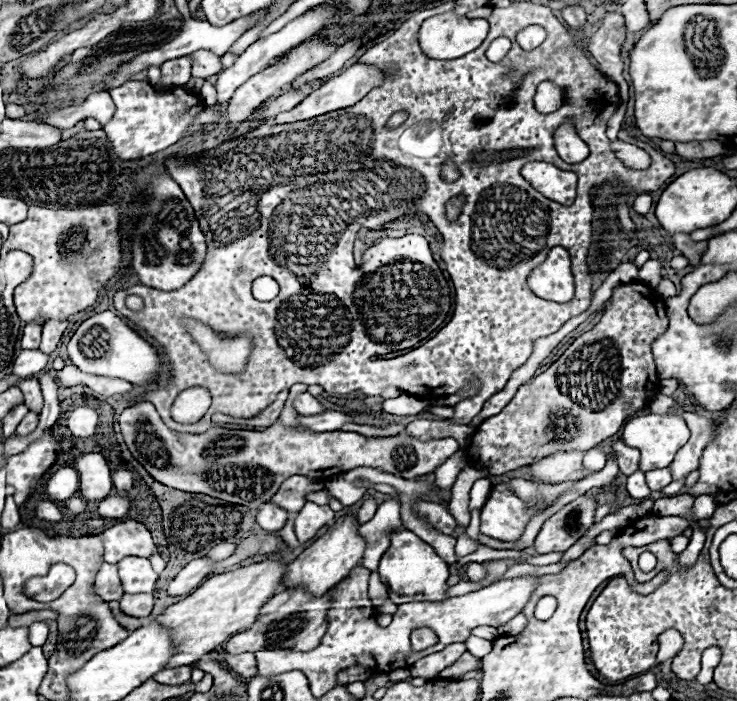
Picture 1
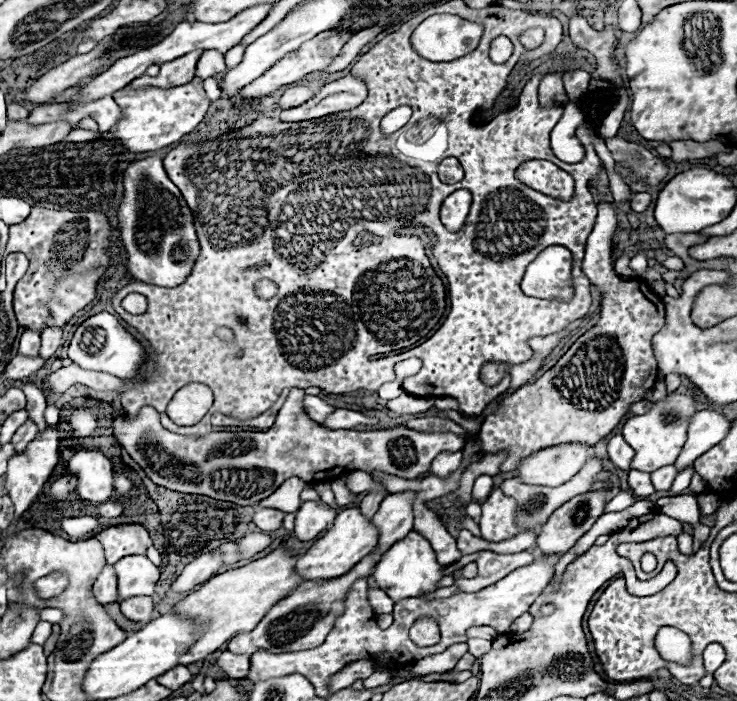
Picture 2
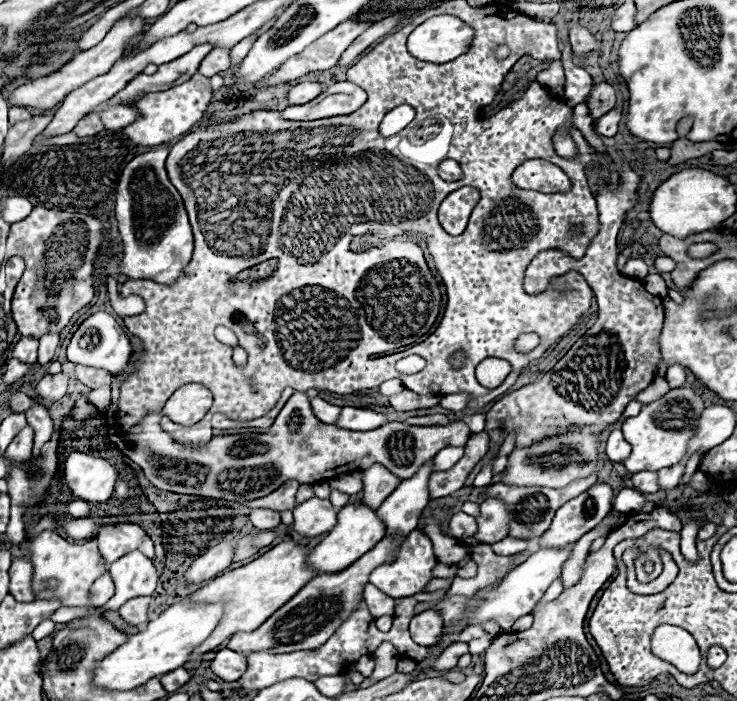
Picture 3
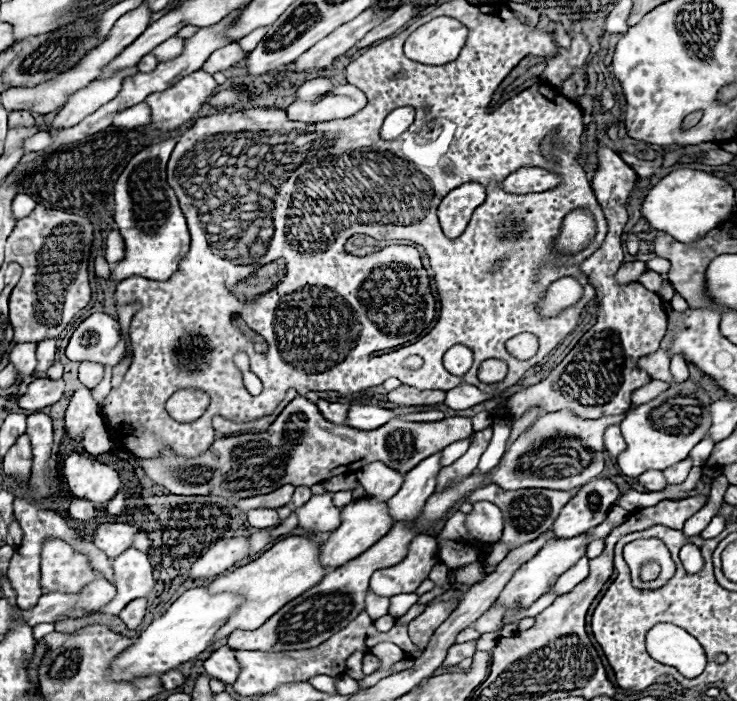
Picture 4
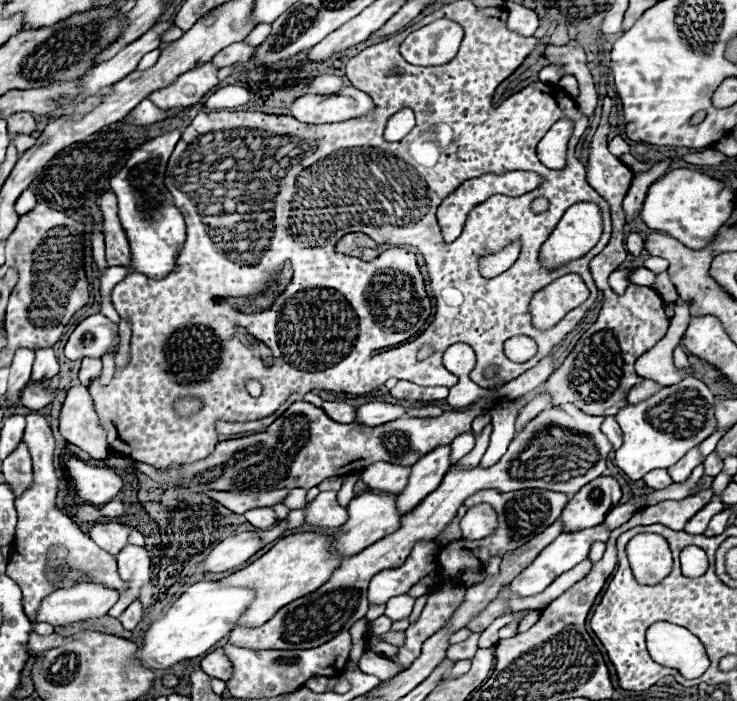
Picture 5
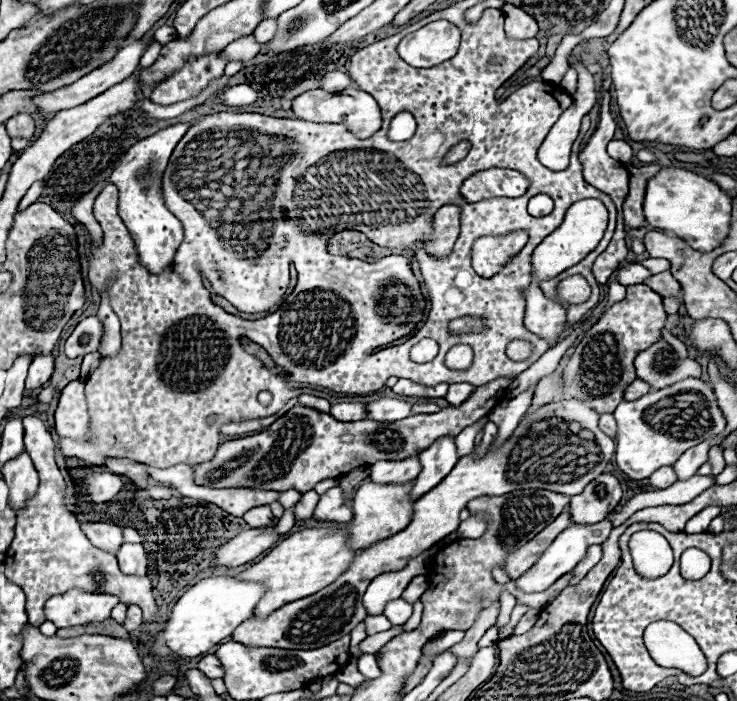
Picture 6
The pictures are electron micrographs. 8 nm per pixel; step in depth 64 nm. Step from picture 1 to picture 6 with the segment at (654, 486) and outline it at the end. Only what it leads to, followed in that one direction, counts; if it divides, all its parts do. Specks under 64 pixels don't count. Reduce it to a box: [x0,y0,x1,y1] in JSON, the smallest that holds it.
[672,440,708,480]

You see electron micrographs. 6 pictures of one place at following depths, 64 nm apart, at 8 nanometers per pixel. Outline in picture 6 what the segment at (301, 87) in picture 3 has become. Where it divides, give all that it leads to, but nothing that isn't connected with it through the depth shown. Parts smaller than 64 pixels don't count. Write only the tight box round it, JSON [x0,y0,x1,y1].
[320,72,350,92]

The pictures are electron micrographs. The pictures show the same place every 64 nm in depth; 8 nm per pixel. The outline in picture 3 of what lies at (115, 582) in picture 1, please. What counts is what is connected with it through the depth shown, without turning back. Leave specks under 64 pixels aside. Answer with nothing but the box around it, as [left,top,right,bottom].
[90,572,114,606]

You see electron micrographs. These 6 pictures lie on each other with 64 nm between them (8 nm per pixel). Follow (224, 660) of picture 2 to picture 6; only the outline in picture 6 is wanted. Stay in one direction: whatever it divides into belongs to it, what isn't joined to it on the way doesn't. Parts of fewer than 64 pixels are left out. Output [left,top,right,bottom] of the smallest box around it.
[198,654,224,678]

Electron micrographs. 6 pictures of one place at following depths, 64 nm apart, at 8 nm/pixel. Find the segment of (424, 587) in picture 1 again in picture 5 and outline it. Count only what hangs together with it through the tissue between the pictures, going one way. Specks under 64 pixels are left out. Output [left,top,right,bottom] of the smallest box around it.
[368,540,438,604]

